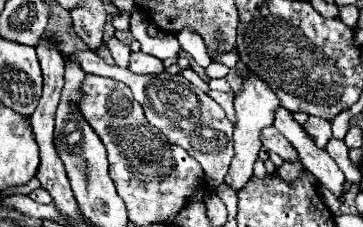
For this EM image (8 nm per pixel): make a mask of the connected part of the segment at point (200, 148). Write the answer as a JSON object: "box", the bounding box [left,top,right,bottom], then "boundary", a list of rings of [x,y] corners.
{"box":[70,47,234,187],"boundary":[[[76,47],[76,49],[72,49],[70,59],[76,61],[86,73],[96,73],[96,75],[126,83],[132,89],[136,101],[144,107],[148,123],[154,125],[156,129],[160,129],[170,139],[170,143],[180,145],[190,155],[194,155],[194,159],[202,165],[204,173],[206,173],[206,183],[210,187],[216,187],[224,181],[228,167],[230,167],[230,159],[234,155],[232,145],[230,145],[234,125],[226,119],[224,109],[210,95],[206,95],[204,91],[194,87],[182,75],[172,75],[168,71],[164,71],[160,75],[136,75],[128,69],[122,69],[116,65],[106,65],[90,49]]]}

